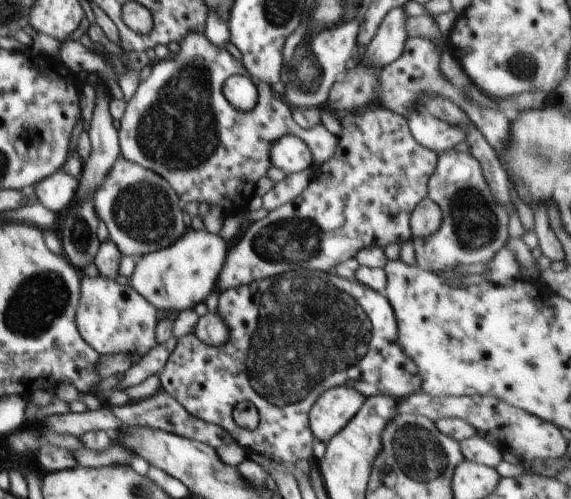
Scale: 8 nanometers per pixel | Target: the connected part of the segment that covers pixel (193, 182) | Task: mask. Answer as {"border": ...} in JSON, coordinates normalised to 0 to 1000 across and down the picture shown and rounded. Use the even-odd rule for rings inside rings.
{"border":[[[338,64],[313,86],[313,100],[291,120],[264,128],[266,146],[249,166],[224,184],[217,230],[210,238],[208,289],[212,311],[221,321],[245,329],[256,339],[282,351],[310,383],[319,407],[343,403],[371,413],[389,413],[398,427],[408,419],[434,419],[434,391],[417,379],[427,367],[448,367],[466,355],[473,335],[476,293],[503,271],[517,271],[531,279],[543,297],[550,329],[571,327],[585,305],[592,277],[581,271],[564,248],[543,259],[525,255],[513,236],[511,212],[496,194],[478,184],[475,170],[462,160],[447,158],[450,204],[441,218],[424,222],[413,218],[391,184],[392,164],[403,152],[434,152],[434,140],[422,122],[413,120],[399,100],[380,96],[364,82],[357,68]]]}

